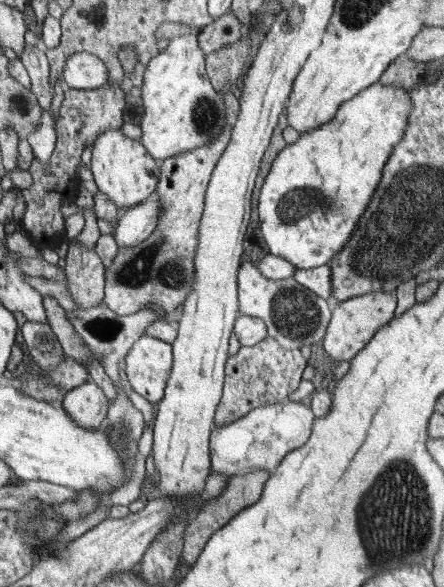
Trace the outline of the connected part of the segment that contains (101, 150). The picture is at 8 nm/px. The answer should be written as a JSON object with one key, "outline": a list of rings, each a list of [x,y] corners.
{"outline":[[[111,130],[100,135],[93,145],[91,172],[97,189],[117,208],[132,207],[149,198],[149,194],[157,187],[159,166],[146,152],[145,146],[138,140],[129,140],[121,134],[121,130]]]}

